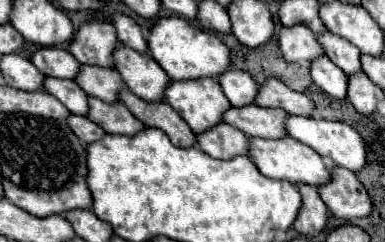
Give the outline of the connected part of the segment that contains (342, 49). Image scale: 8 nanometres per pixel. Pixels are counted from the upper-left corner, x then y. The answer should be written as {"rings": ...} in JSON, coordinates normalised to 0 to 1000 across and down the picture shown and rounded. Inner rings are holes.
{"rings":[[[862,132],[826,140],[826,182],[842,198],[842,223],[894,289],[894,306],[925,306],[935,298],[935,215],[919,182],[909,182],[899,157],[873,149]]]}

